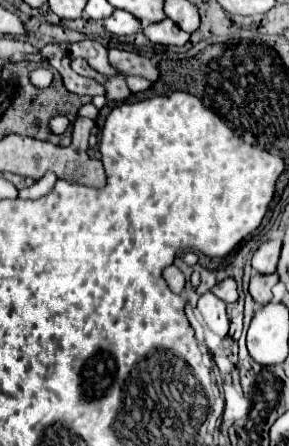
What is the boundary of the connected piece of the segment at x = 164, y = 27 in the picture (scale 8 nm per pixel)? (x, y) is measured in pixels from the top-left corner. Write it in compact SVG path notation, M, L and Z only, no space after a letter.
M165 18L157 24L149 24L143 28L143 34L153 42L153 44L163 44L163 46L183 46L189 40L189 34L183 32L173 20Z

